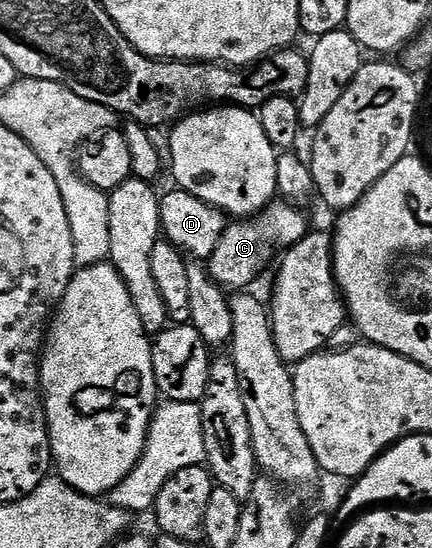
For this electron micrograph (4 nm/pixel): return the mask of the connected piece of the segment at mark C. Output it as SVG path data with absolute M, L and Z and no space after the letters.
M273 201L258 215L241 218L227 224L218 241L218 249L206 260L208 274L221 288L229 289L236 293L243 292L260 275L260 270L272 259L276 250L292 247L302 237L307 235L310 224L304 220L304 215L299 206L283 201Z

